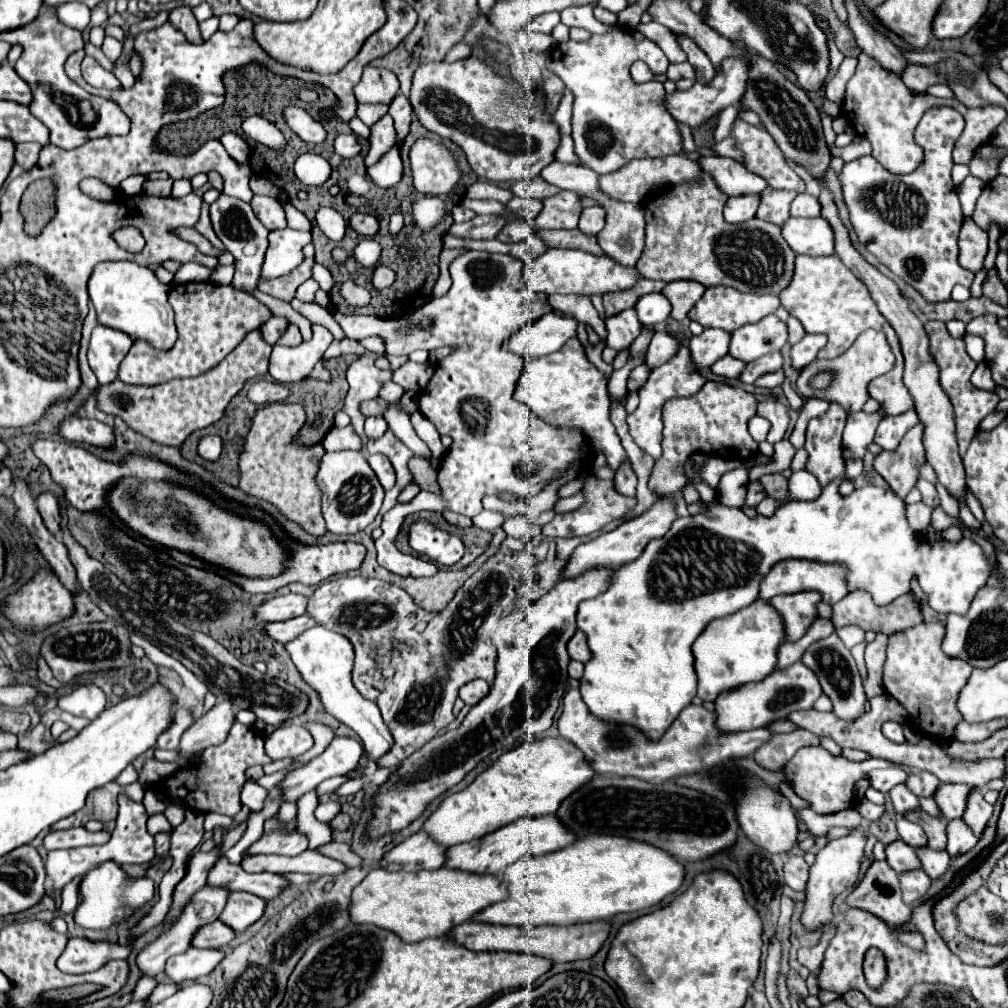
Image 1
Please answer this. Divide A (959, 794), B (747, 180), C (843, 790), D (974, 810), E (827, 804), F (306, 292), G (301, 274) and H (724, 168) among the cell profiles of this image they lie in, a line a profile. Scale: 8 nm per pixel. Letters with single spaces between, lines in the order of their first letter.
A
B H
C E
D
F
G

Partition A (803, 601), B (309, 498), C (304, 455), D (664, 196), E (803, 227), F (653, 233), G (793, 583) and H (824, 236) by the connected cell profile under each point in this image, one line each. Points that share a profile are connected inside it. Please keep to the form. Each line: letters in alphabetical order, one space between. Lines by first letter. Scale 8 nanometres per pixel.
A
B C
D F
E H
G

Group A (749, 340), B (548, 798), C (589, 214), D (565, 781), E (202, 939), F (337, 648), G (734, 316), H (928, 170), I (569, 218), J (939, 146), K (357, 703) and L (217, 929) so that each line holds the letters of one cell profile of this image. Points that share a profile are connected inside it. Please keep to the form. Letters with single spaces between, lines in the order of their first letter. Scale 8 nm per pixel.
A
B D
C
E L
F K
G
H J
I

